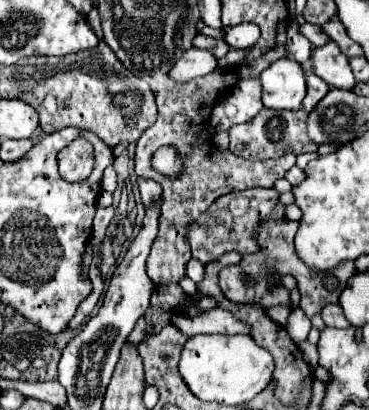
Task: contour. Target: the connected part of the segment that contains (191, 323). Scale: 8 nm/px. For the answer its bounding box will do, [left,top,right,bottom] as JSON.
[171,308,249,336]

